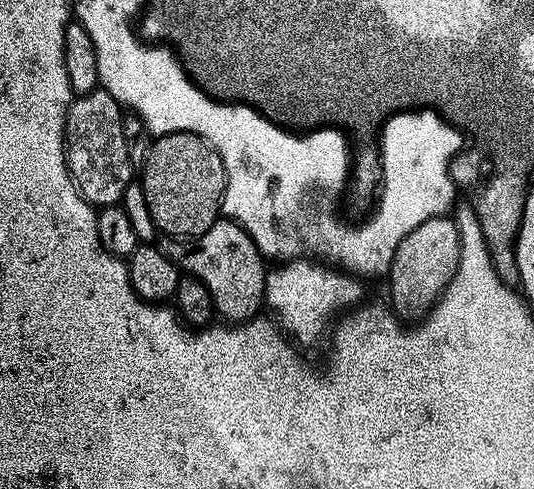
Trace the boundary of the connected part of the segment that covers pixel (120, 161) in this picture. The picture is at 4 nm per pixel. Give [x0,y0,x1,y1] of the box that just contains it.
[65,90,133,206]

